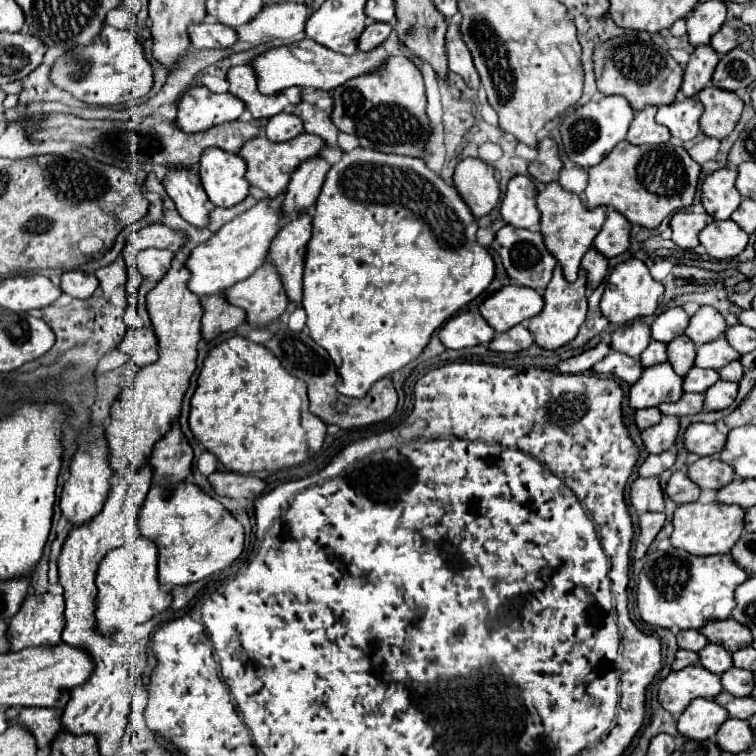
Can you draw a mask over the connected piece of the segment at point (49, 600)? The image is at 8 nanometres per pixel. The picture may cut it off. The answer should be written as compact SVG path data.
M38 594L22 602L18 614L10 620L8 640L18 652L30 646L56 644L64 630L64 596Z

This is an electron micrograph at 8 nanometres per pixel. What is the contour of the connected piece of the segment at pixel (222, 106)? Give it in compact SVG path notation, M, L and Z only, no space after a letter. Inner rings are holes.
M192 86L178 102L176 126L184 132L200 132L232 122L244 112L244 104L232 94L214 94L204 86Z

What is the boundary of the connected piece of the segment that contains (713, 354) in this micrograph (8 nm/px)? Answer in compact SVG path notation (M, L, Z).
M722 336L722 338L716 338L716 340L698 348L696 366L718 370L738 358L740 358L740 354L736 354L736 350L732 350L732 346L728 346L728 340Z

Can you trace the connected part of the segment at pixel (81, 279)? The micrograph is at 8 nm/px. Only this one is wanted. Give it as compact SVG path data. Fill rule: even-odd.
M68 270L60 276L60 290L70 294L72 298L90 298L98 288L98 280L94 274L86 274L82 270Z

